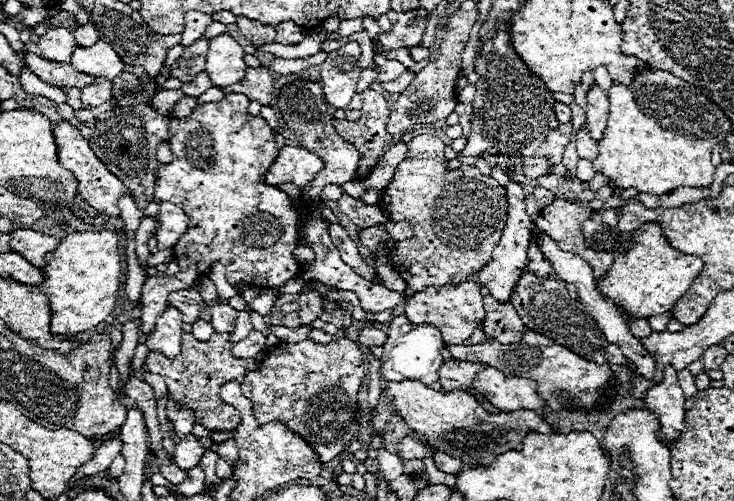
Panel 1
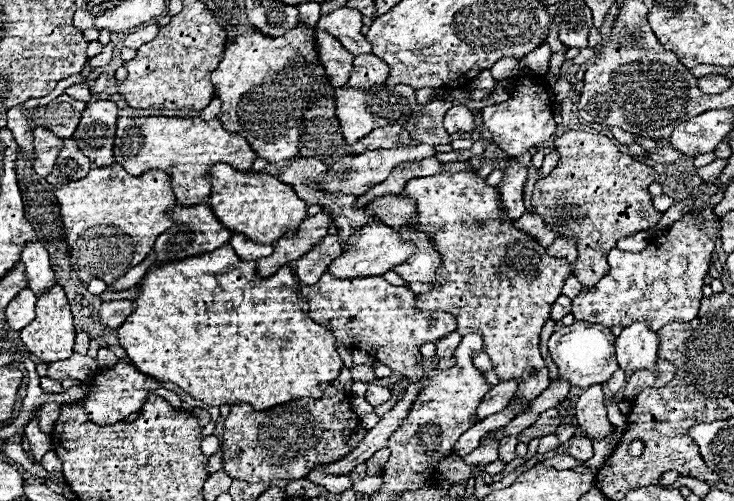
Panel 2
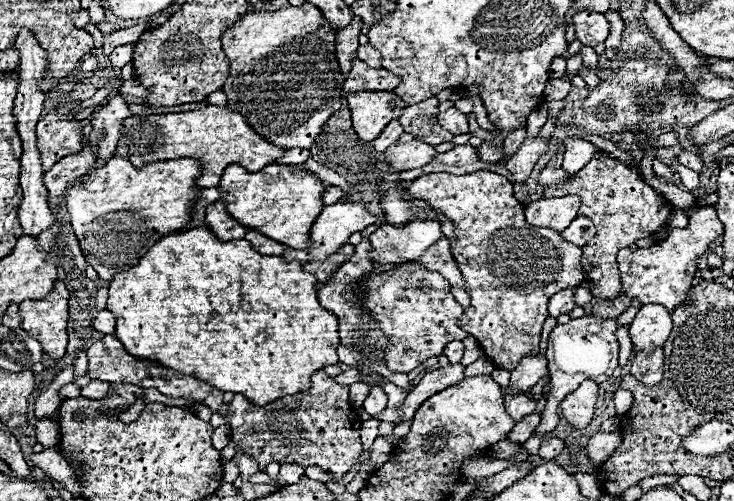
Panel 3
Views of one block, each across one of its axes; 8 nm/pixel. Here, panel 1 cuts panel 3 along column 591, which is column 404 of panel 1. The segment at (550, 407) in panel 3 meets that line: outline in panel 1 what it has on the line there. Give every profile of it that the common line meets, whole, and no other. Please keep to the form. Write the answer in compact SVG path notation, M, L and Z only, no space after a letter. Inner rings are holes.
M394 316L390 322L390 328L386 332L386 344L384 348L384 356L382 356L382 366L380 366L380 374L384 380L416 380L422 382L426 386L438 382L438 370L442 366L442 348L444 348L444 340L442 334L436 326L428 326L428 328L410 328L410 320L406 316Z

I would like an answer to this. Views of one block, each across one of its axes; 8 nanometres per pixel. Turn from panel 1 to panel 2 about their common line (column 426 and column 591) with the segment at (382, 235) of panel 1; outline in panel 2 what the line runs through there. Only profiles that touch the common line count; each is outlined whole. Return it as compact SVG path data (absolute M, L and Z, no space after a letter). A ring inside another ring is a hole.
M568 130L554 140L552 150L560 154L558 166L534 184L530 212L540 214L546 226L558 232L558 238L574 238L578 250L574 274L590 288L608 274L606 254L616 248L620 238L648 230L660 222L662 212L652 206L648 192L648 186L658 180L658 172L638 158L620 152L602 134Z

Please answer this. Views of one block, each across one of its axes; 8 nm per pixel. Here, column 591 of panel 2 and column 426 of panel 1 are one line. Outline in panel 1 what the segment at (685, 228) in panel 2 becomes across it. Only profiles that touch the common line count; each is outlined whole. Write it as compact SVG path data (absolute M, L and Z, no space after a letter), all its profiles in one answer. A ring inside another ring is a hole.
M474 280L462 284L444 284L444 286L428 286L422 292L410 296L404 306L406 318L414 324L434 324L442 330L442 338L446 344L462 344L466 338L472 336L476 326L484 320L482 308L482 294L480 286Z

